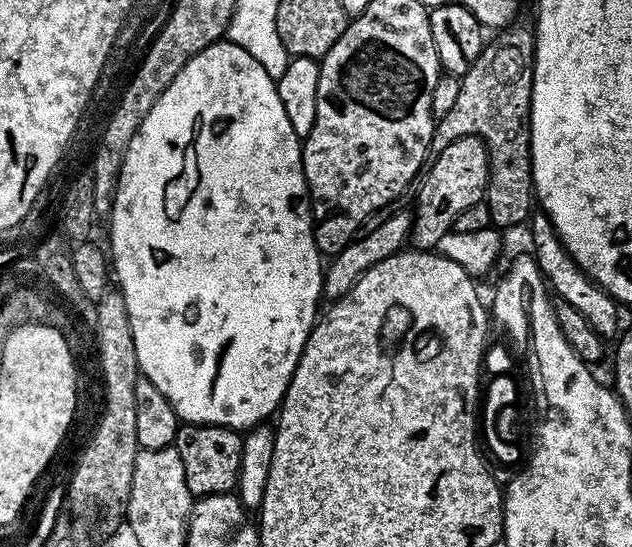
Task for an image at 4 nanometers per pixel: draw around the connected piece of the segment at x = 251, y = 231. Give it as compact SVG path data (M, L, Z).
M223 38L217 40L212 46L200 50L200 54L193 56L182 67L180 74L176 74L176 78L164 90L164 94L160 94L160 98L154 103L152 110L148 110L144 122L140 122L138 133L134 135L132 142L128 146L128 150L124 153L124 162L118 175L118 185L114 191L114 204L110 207L110 215L108 217L108 223L110 223L110 248L108 247L108 256L112 261L112 272L116 277L117 291L121 292L124 298L124 306L128 306L128 322L132 326L132 342L136 346L138 371L145 379L152 382L152 386L156 386L156 390L160 390L160 394L164 394L164 398L168 398L172 410L176 410L179 421L187 424L215 424L216 426L224 426L225 428L233 428L235 430L249 430L261 425L263 422L269 421L266 419L269 416L271 419L277 413L286 393L286 388L290 385L290 379L296 370L298 359L306 345L306 339L310 337L310 329L314 327L316 317L319 315L318 300L321 301L323 299L322 277L324 275L324 259L322 260L321 254L318 253L321 252L320 245L314 241L314 218L312 215L310 194L306 190L306 175L302 169L302 146L303 141L296 134L296 130L292 130L292 122L288 122L288 114L284 111L284 102L280 102L278 85L270 77L268 70L264 70L264 66L260 66L260 62L256 62L256 58L252 58L252 54L248 54L248 50L236 46L228 38Z

